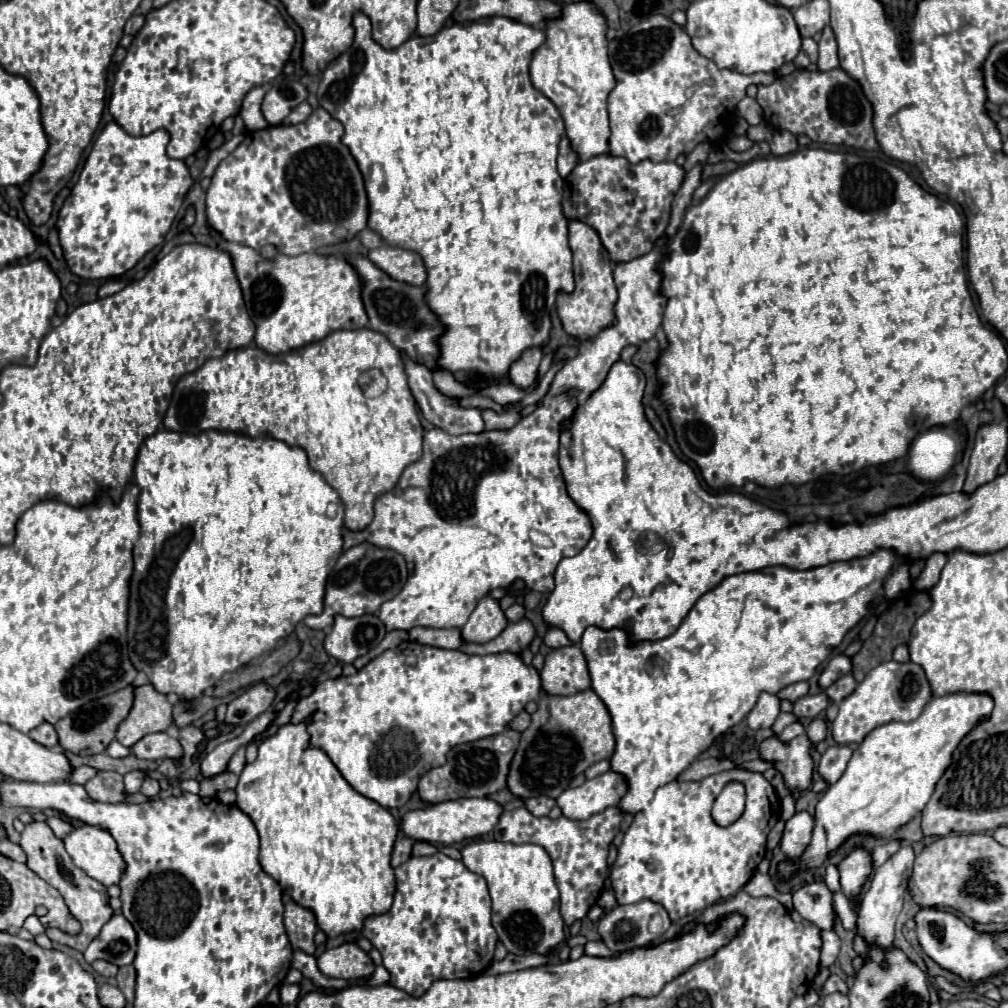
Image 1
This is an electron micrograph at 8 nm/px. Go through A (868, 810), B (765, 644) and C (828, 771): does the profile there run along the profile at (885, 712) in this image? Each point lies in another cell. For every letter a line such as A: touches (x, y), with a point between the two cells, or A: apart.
A: touches (894, 721)
B: apart
C: touches (845, 744)

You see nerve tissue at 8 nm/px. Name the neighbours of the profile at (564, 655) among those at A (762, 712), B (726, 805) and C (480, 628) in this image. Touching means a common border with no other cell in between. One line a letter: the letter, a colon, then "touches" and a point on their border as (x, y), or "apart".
A: apart
B: apart
C: apart

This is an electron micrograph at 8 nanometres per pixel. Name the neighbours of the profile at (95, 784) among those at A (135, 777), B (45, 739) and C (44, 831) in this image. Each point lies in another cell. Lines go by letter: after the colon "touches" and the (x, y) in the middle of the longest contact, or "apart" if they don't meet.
A: touches (124, 790)
B: apart
C: apart

